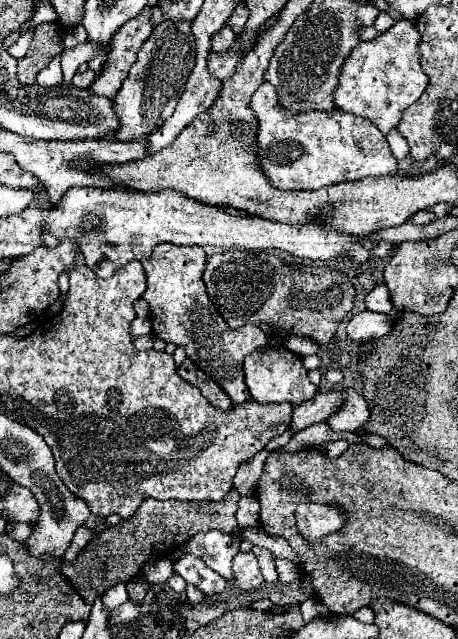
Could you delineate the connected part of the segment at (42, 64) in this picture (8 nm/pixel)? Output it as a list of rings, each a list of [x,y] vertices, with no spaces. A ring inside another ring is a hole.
[[[50,22],[36,26],[32,44],[24,58],[18,60],[18,74],[22,84],[34,84],[36,74],[50,64],[50,60],[64,50],[64,44],[56,40],[56,24]]]

